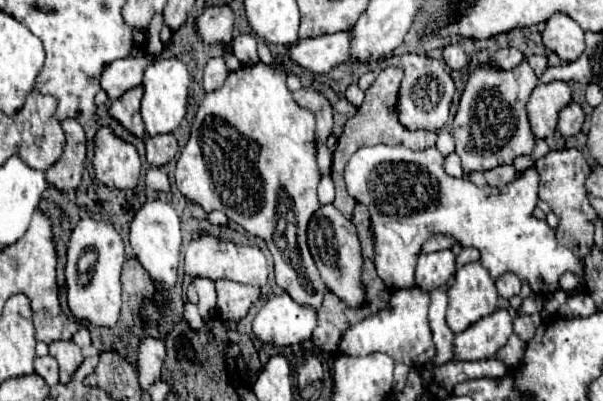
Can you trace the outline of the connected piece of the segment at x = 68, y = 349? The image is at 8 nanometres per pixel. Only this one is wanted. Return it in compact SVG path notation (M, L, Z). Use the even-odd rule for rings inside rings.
M68 340L68 342L52 342L48 348L50 348L48 354L54 356L58 366L60 366L60 382L62 384L70 382L74 370L82 364L82 358L84 358L80 348L72 340Z

